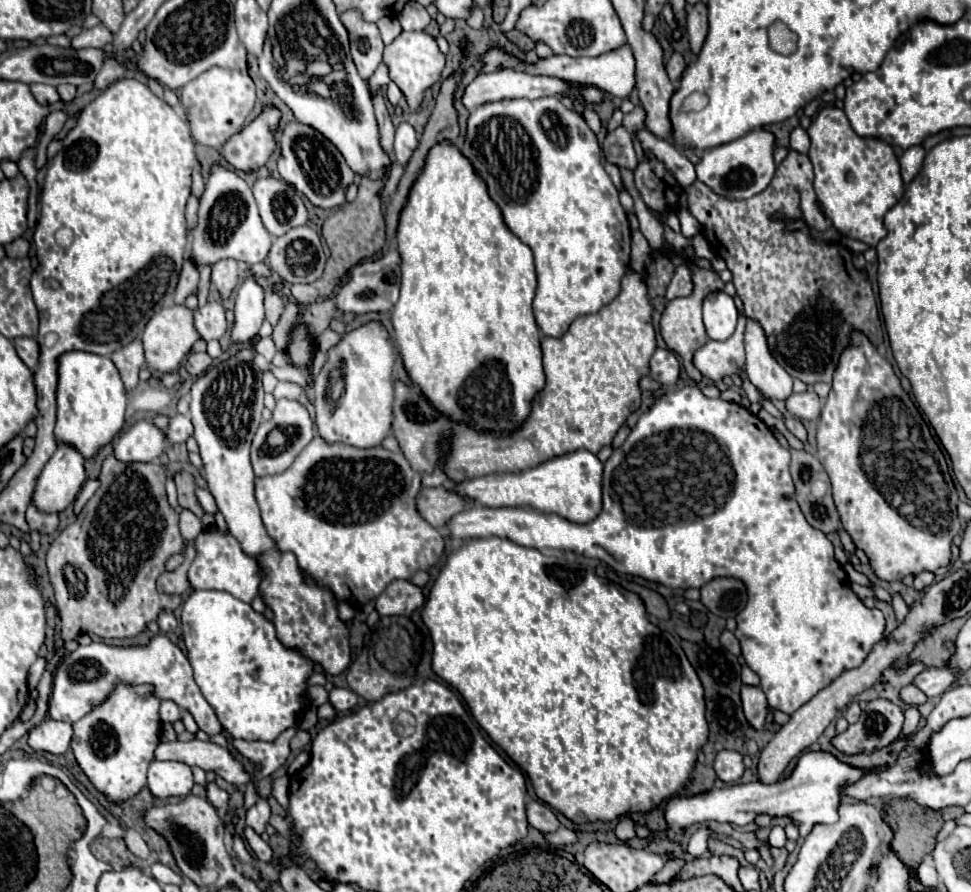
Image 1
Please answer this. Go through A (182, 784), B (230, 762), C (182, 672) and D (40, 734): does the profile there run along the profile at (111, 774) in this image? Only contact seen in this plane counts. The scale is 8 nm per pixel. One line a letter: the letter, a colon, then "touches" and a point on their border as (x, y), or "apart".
A: touches (147, 771)
B: touches (155, 749)
C: touches (113, 688)
D: touches (71, 738)

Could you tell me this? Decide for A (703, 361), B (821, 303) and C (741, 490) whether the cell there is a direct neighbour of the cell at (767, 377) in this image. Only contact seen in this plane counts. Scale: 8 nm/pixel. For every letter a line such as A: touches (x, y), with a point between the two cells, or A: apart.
A: touches (744, 351)
B: touches (769, 349)
C: apart

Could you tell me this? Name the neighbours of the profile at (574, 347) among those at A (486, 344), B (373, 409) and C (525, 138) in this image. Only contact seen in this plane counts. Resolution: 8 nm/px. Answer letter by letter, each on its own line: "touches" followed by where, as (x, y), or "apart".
A: touches (486, 429)
B: touches (391, 407)
C: touches (589, 313)

